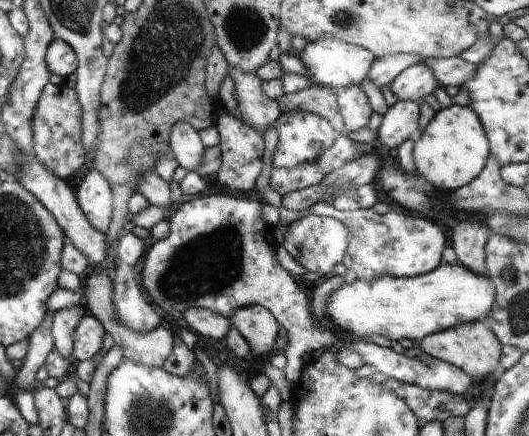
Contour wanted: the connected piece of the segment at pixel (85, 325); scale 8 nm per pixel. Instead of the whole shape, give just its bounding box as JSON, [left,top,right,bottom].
[71,313,105,363]

